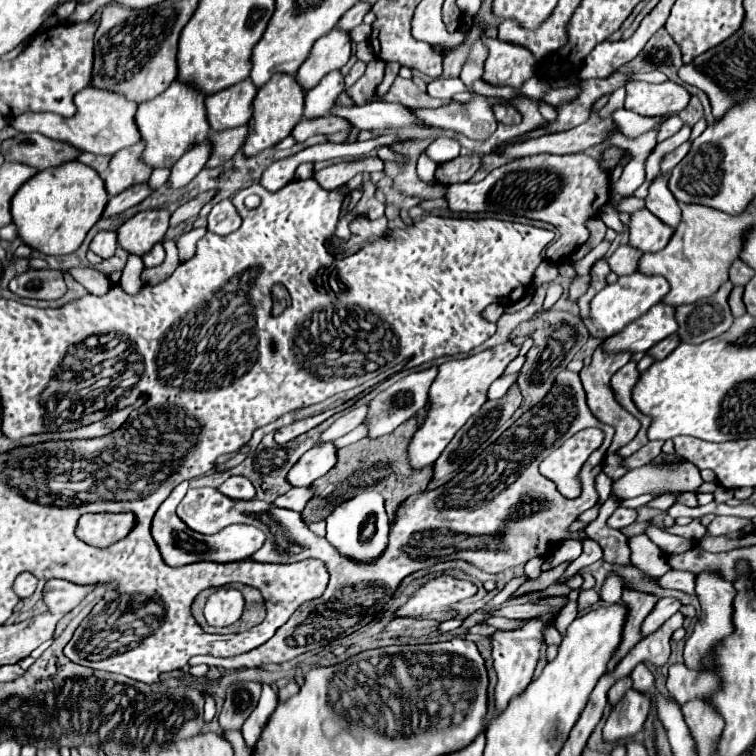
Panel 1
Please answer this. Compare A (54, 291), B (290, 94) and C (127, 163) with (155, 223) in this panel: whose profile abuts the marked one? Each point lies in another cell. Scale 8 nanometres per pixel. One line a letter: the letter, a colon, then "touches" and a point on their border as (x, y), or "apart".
A: apart
B: apart
C: apart

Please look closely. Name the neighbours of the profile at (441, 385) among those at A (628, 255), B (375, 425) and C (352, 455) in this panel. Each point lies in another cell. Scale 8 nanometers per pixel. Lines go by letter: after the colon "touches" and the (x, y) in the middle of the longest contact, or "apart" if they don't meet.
A: apart
B: touches (430, 386)
C: touches (409, 442)

